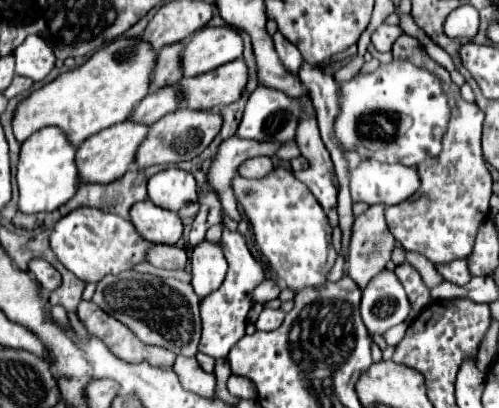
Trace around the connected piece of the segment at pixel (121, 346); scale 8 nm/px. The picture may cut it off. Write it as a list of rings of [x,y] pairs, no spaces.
[[[78,305],[78,317],[84,323],[84,327],[96,335],[118,359],[126,363],[150,363],[158,365],[162,369],[172,369],[176,353],[170,353],[168,349],[156,347],[156,345],[146,345],[126,329],[118,319],[110,317],[98,305]]]

